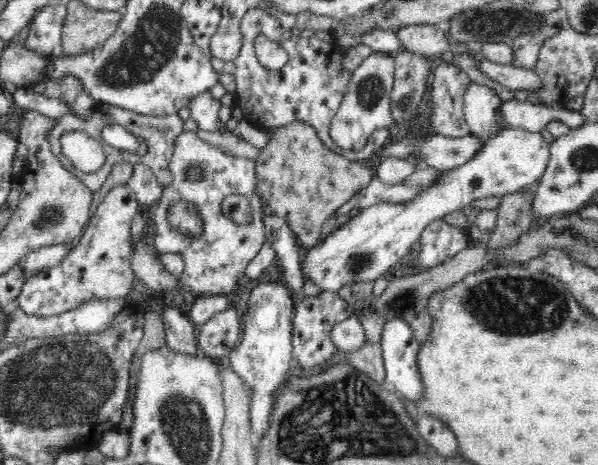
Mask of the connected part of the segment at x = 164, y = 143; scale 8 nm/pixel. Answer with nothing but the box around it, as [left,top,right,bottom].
[49,105,183,192]

